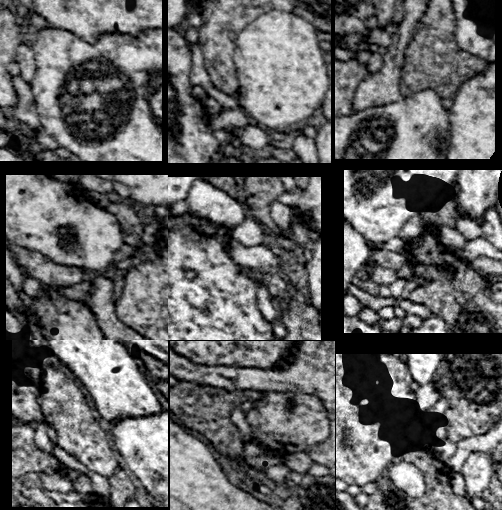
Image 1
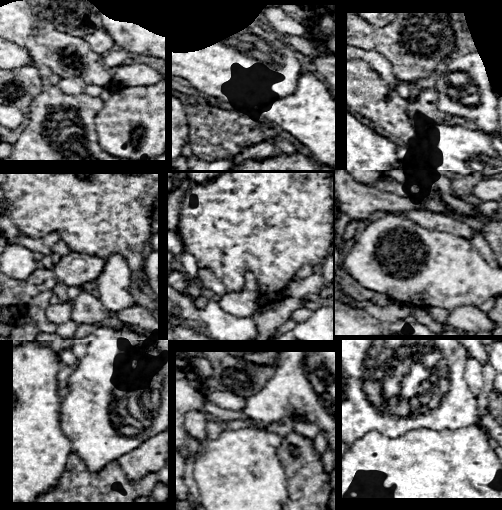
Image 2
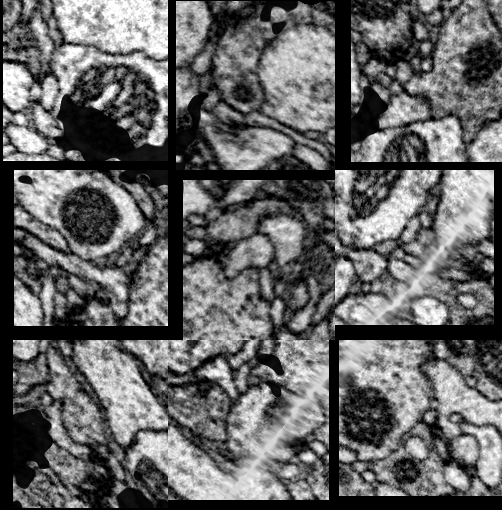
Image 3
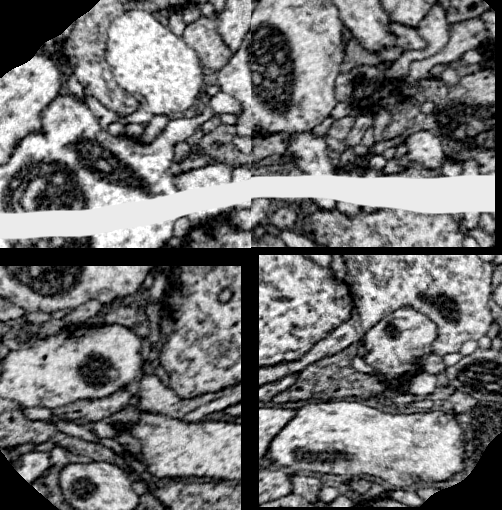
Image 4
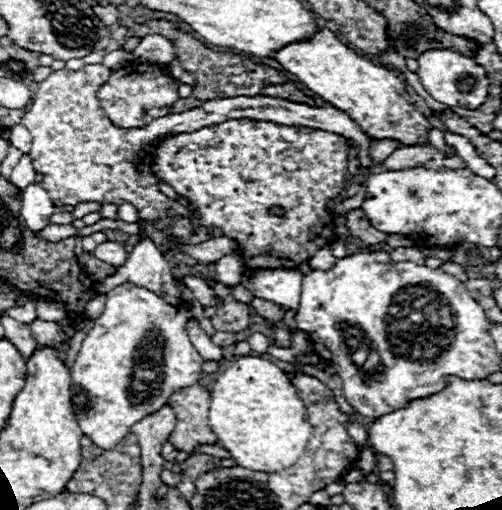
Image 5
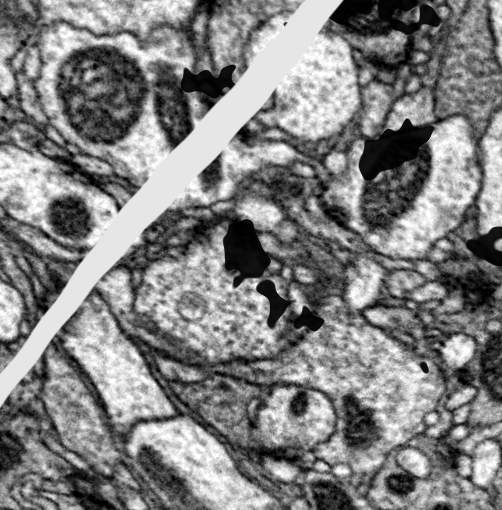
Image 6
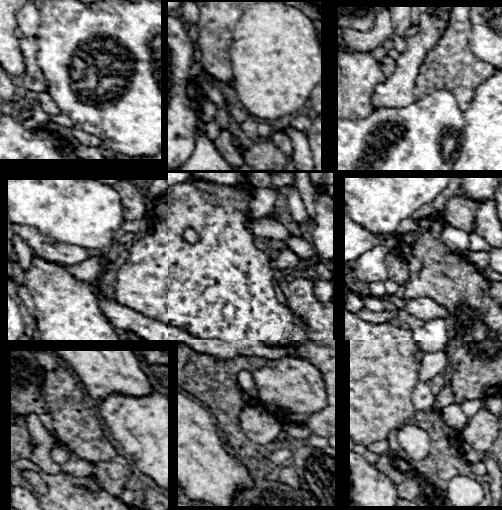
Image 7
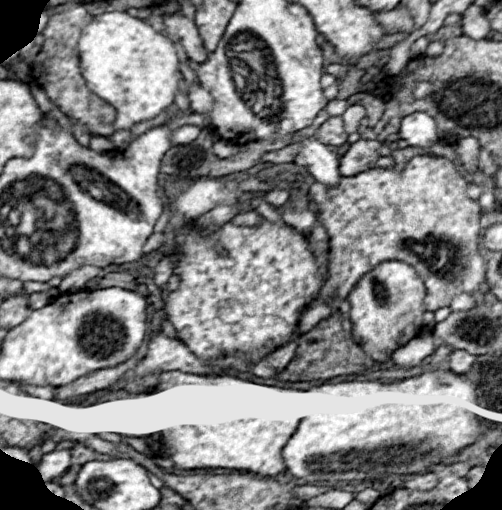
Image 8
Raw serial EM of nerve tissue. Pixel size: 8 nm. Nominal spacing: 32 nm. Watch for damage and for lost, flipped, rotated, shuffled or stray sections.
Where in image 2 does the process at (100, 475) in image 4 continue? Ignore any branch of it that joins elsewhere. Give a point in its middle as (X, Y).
(453, 148)

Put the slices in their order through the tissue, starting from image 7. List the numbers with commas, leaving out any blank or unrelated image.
7, 5, 1, 4, 6, 8, 2, 3

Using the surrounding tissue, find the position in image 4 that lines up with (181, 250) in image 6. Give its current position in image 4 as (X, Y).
(173, 319)

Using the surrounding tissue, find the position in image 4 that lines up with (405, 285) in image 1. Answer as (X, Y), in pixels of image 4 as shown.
(373, 132)

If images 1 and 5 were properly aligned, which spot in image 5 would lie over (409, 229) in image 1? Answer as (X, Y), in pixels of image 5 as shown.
(96, 305)

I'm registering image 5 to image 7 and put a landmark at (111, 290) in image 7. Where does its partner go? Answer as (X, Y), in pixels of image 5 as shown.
(347, 141)

